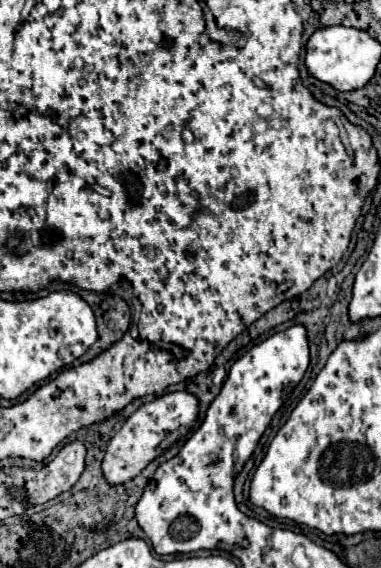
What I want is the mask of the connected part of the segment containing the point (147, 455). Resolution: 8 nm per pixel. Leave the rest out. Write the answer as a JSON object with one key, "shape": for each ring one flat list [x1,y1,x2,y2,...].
{"shape":[[186,391,166,393,138,407,130,415,130,419,126,419,120,433,114,435,114,439,110,439,106,447,106,455,102,461,102,469,104,469,102,473,106,481,110,485,118,485,118,483,126,483,134,479,136,475,140,475,140,471,150,461,160,457,174,441,182,437,184,431,192,427,192,423,196,421,196,415,198,415,198,399]]}

